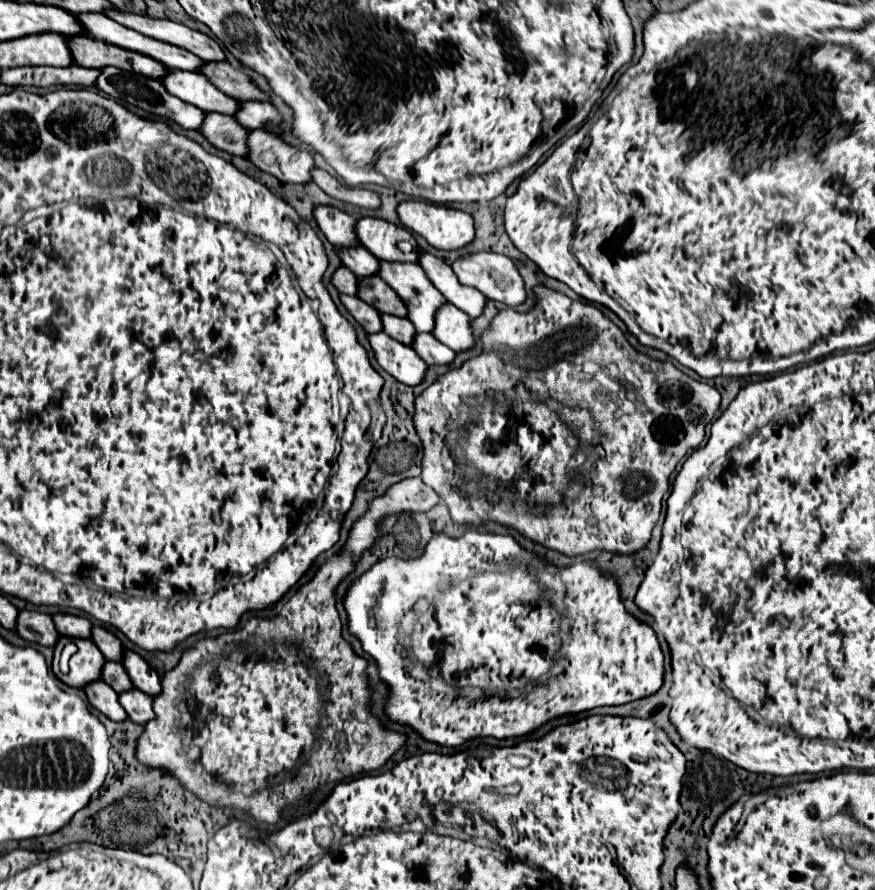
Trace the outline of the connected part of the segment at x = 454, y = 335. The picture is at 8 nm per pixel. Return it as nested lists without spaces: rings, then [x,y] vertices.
[[[452,303],[444,305],[436,313],[436,327],[432,331],[436,339],[440,339],[444,345],[452,347],[456,353],[472,349],[474,347],[474,329],[472,329],[472,319],[454,307]]]

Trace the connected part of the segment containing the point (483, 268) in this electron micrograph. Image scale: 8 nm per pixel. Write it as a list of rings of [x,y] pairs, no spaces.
[[[480,251],[480,253],[474,253],[474,255],[460,257],[452,265],[452,269],[456,271],[456,277],[458,277],[458,281],[462,285],[470,285],[470,287],[482,291],[488,299],[504,303],[508,307],[516,307],[516,305],[524,303],[526,297],[528,297],[528,291],[524,287],[524,279],[520,277],[520,273],[514,267],[512,259],[508,259],[506,255],[498,255],[498,253],[490,253],[490,251]]]

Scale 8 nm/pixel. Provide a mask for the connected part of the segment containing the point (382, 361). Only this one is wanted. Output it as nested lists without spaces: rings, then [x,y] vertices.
[[[386,333],[368,335],[368,341],[376,353],[378,365],[396,381],[408,387],[416,387],[424,381],[428,365],[418,357],[418,353],[412,347],[402,345]]]

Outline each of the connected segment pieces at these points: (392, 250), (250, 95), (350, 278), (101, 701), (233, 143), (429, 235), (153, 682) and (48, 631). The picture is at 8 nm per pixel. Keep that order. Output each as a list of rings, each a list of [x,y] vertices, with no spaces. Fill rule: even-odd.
[[[364,217],[356,223],[356,233],[360,243],[370,249],[380,261],[400,261],[400,263],[418,263],[420,249],[412,237],[412,233],[404,227],[388,223],[384,219]],[[400,241],[410,241],[414,245],[412,253],[402,253],[398,249]]]
[[[208,63],[202,67],[204,75],[224,93],[230,93],[234,99],[238,101],[262,101],[262,103],[270,103],[270,95],[264,93],[262,89],[258,89],[252,79],[242,71],[232,67],[230,63]]]
[[[340,267],[340,269],[334,273],[332,283],[334,283],[334,287],[336,287],[340,293],[344,293],[344,295],[356,295],[358,277],[356,277],[350,269]]]
[[[96,681],[96,683],[86,685],[84,693],[88,697],[88,703],[94,709],[98,709],[102,715],[106,715],[108,719],[112,719],[112,721],[126,721],[128,719],[122,705],[118,703],[116,691],[112,687],[108,687],[104,681]]]
[[[206,113],[200,133],[216,149],[238,157],[248,157],[248,131],[240,123],[236,123],[234,117],[224,117],[220,113]]]
[[[410,199],[410,201],[404,201],[404,203],[398,205],[398,215],[400,215],[400,221],[402,221],[404,227],[408,227],[410,231],[422,235],[436,249],[444,249],[444,251],[462,249],[474,239],[472,217],[466,211],[460,211],[460,209],[444,207],[444,205],[430,203],[430,201]]]
[[[126,651],[124,653],[124,667],[126,667],[126,671],[128,671],[128,675],[130,675],[136,689],[148,693],[150,697],[160,695],[160,691],[162,691],[160,677],[156,675],[156,671],[138,653]]]
[[[20,611],[16,623],[18,635],[28,643],[38,643],[42,647],[54,647],[58,641],[58,631],[52,617],[38,611]]]

